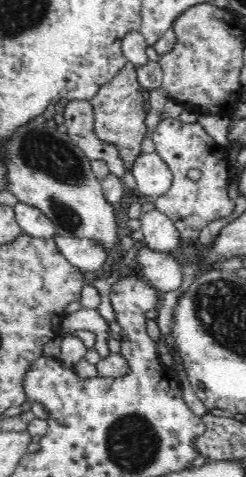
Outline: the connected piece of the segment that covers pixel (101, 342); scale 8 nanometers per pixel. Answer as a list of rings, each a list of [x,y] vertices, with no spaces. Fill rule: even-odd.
[[[75,304],[71,314],[63,319],[61,330],[65,334],[71,335],[75,331],[91,331],[97,336],[94,348],[102,358],[108,358],[111,355],[108,339],[117,338],[112,336],[110,326],[106,321],[102,321],[101,315],[96,312],[89,313],[82,310]]]

